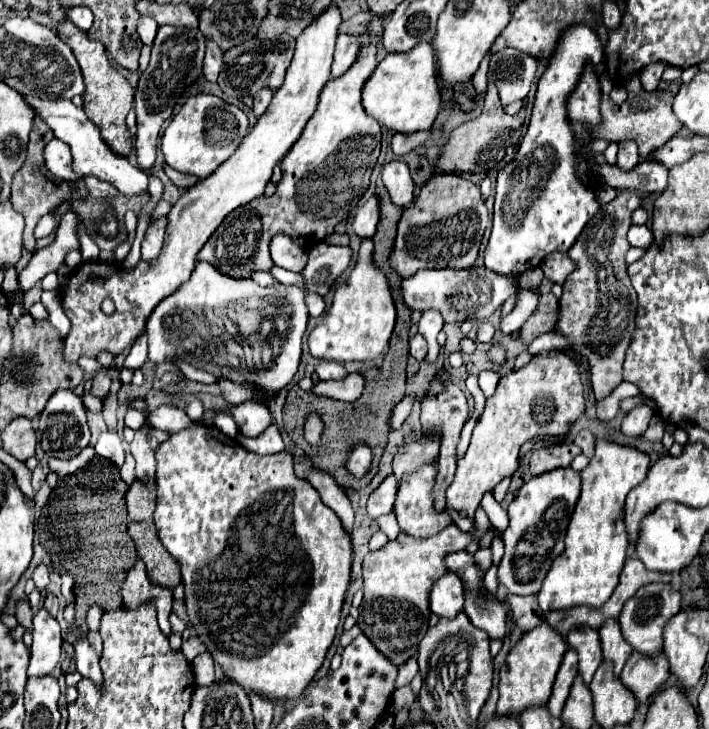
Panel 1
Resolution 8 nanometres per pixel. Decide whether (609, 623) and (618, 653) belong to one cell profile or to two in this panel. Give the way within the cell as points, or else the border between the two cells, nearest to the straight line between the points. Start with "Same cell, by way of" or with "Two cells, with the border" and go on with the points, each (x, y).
Same cell, by way of (614, 650)

